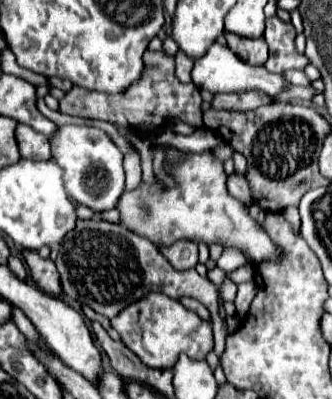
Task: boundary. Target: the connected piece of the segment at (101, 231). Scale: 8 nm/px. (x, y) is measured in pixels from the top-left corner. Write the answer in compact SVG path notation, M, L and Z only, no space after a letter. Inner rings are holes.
M93 217L89 221L79 219L73 233L67 233L61 241L55 265L61 277L63 293L79 305L89 305L93 311L105 315L107 319L113 319L121 309L153 291L161 291L171 299L191 297L201 301L213 315L213 351L217 357L223 355L227 329L223 329L217 313L217 287L209 279L201 277L195 269L173 269L149 239L139 237L123 225L109 223L99 217Z

